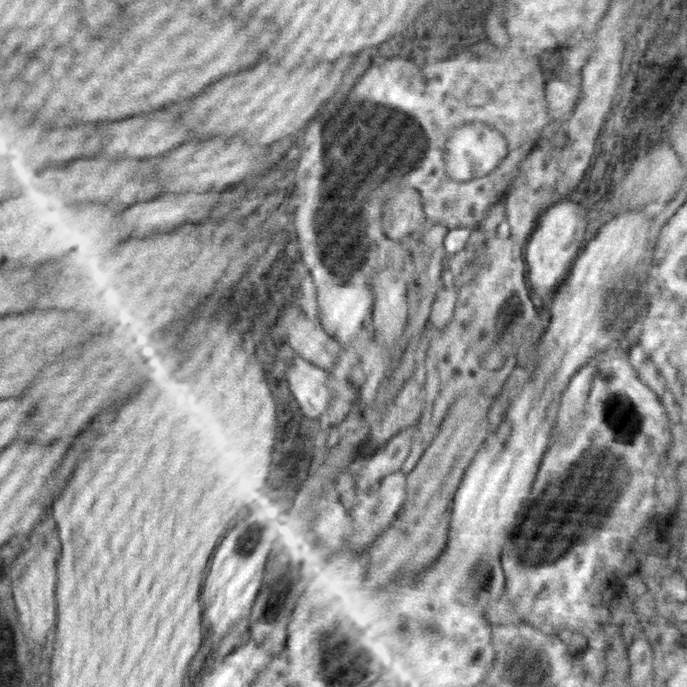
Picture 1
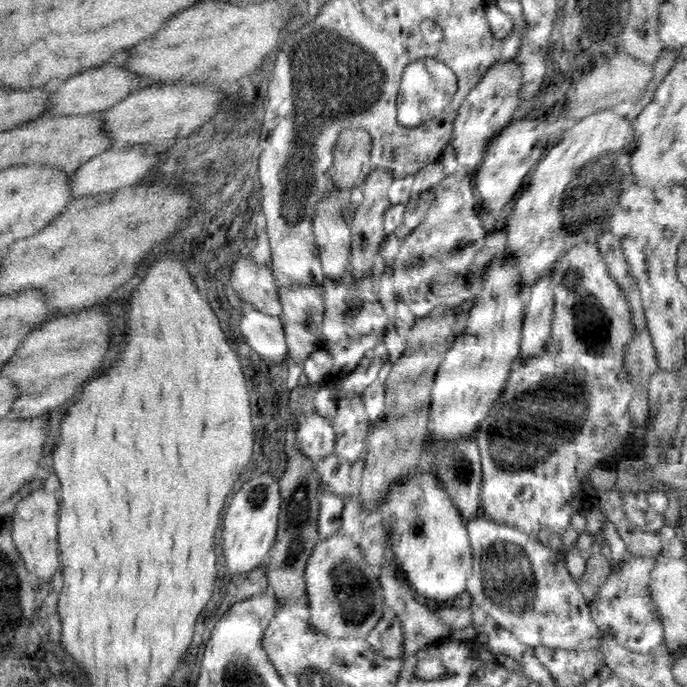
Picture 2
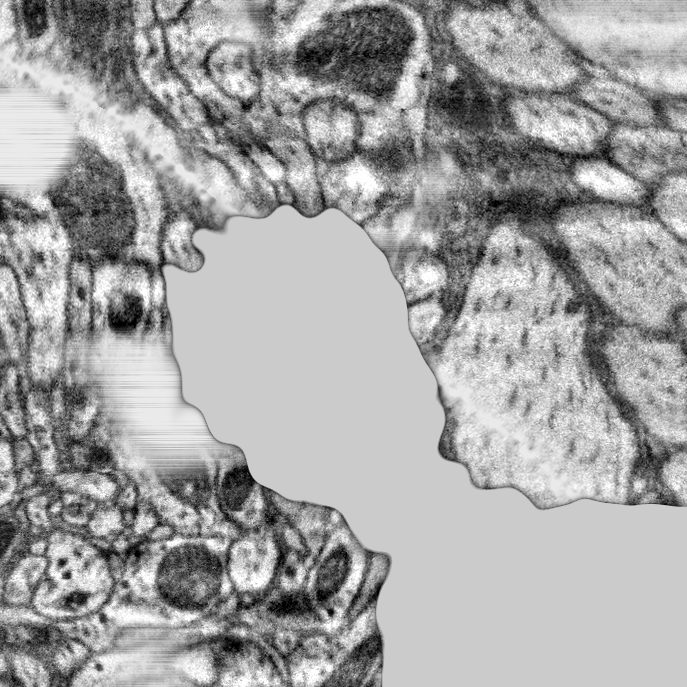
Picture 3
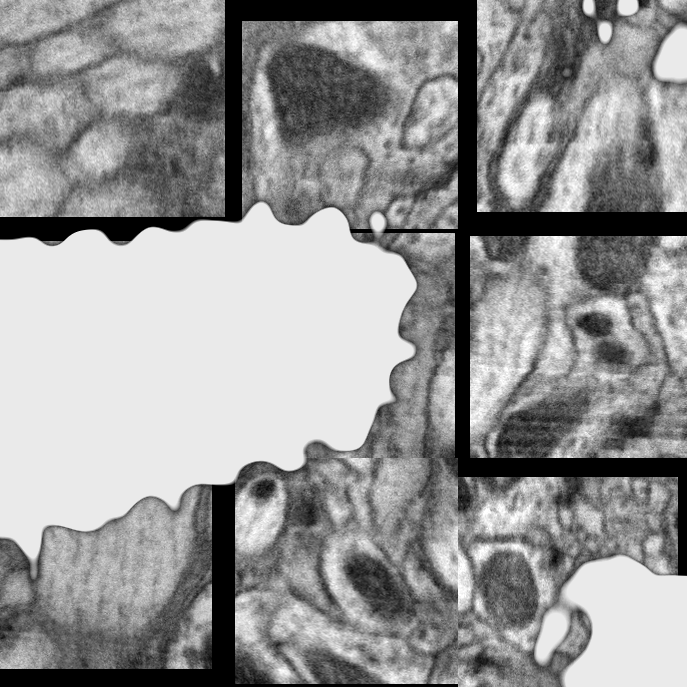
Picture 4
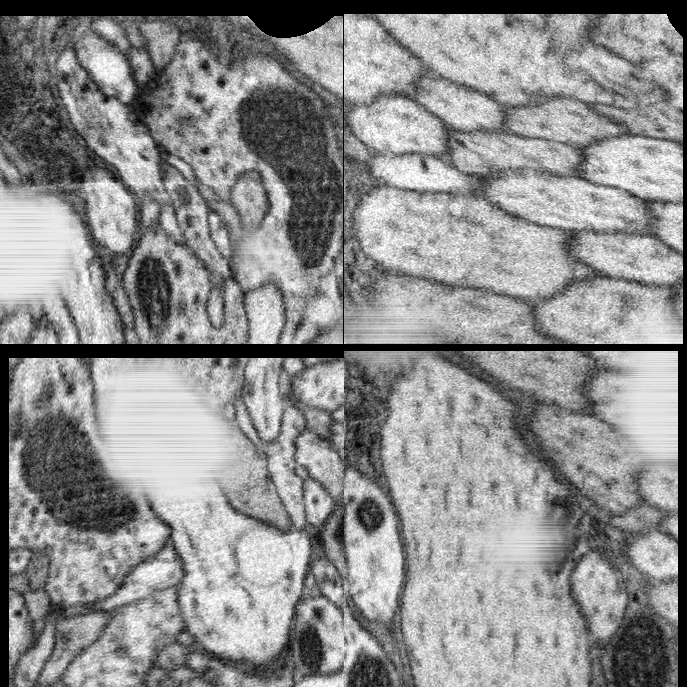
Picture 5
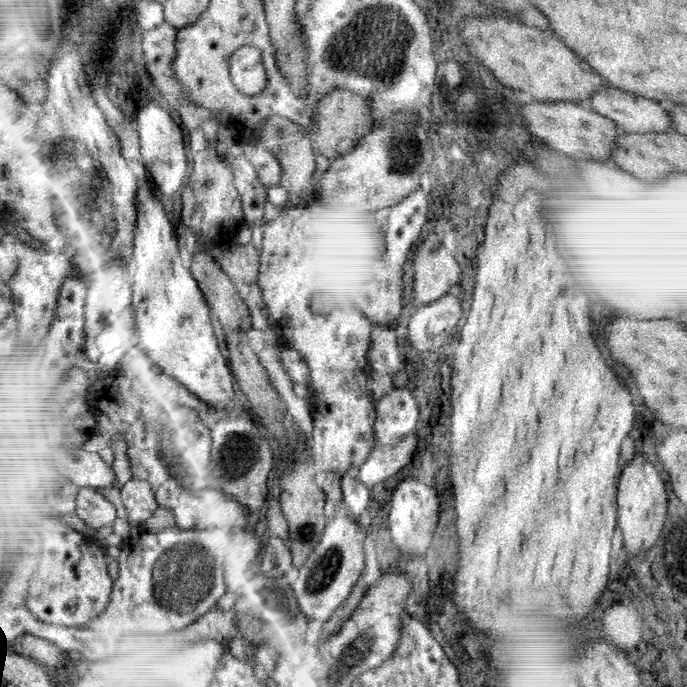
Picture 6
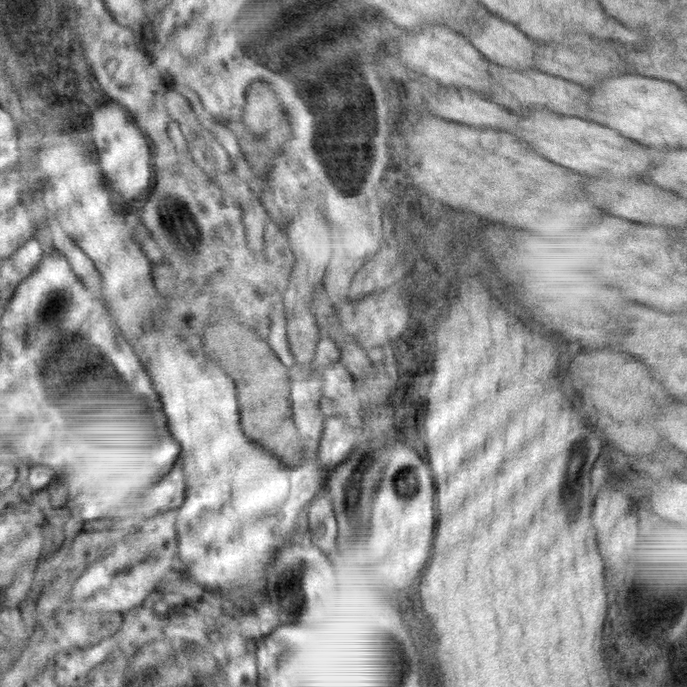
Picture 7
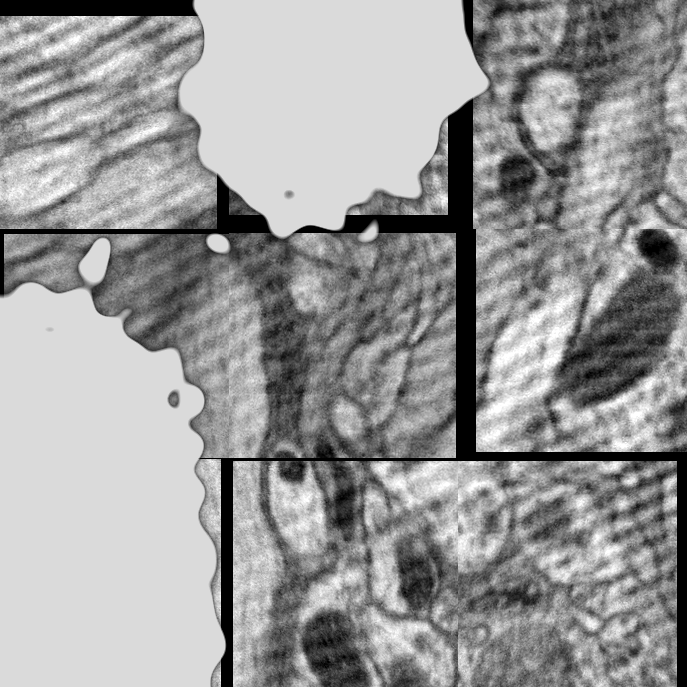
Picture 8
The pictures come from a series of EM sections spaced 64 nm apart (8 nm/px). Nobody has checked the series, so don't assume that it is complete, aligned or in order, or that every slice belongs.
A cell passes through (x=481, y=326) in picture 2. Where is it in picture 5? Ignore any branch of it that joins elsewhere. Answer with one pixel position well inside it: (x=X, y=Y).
(x=251, y=575)

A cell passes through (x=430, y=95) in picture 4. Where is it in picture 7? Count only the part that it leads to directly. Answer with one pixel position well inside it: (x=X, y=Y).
(x=192, y=39)

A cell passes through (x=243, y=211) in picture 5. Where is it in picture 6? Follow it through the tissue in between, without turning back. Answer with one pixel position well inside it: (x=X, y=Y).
(x=344, y=118)

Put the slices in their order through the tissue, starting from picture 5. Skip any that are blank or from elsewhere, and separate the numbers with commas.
5, 7, 8, 1, 2, 4, 3, 6

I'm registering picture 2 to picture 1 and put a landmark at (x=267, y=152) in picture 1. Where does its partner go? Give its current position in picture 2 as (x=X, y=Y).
(x=237, y=88)

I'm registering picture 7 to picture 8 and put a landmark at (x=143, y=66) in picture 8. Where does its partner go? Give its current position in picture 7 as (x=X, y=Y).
(x=490, y=55)

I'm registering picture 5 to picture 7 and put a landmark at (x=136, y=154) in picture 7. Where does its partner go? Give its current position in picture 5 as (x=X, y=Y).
(x=123, y=208)

